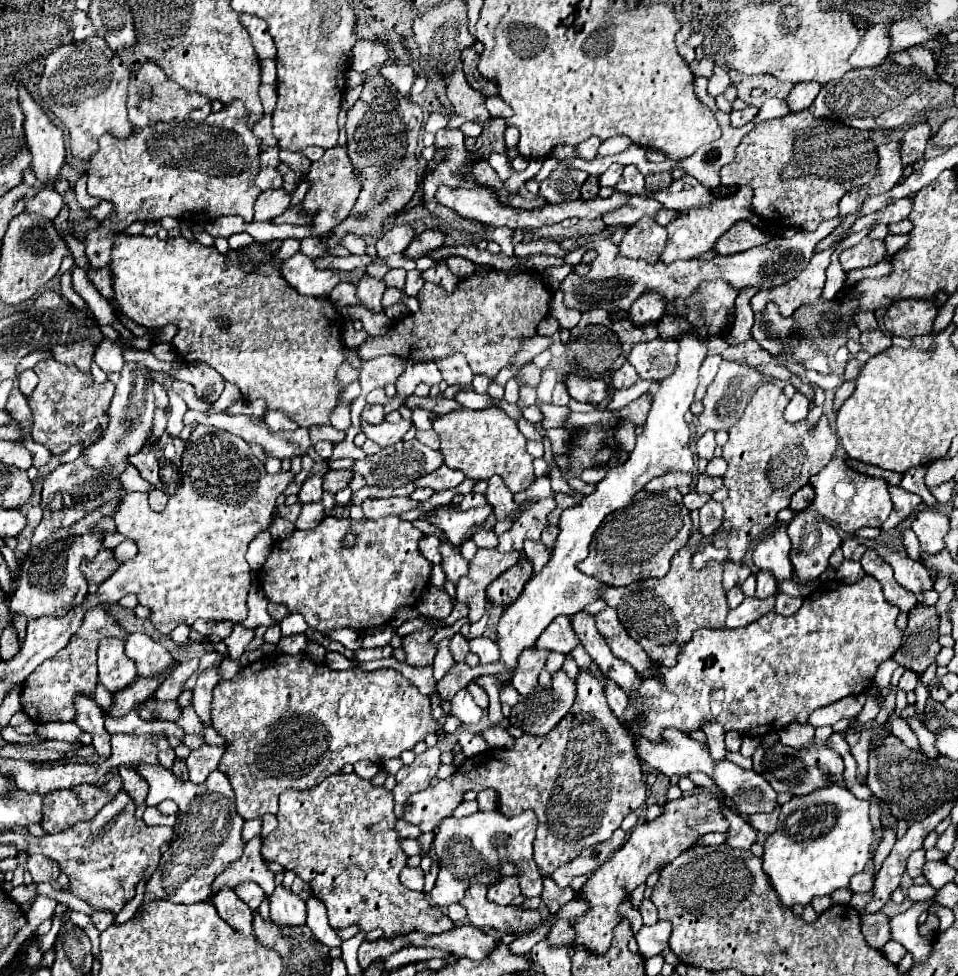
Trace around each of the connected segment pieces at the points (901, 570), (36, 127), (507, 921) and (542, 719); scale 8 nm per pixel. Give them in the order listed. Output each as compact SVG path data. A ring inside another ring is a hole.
M882 543L880 547L876 547L876 551L880 557L886 559L886 563L892 565L896 581L906 591L912 591L916 595L918 603L924 603L922 593L930 591L934 587L934 581L930 579L928 569L922 567L920 563L916 563L914 559L910 559L904 551L898 551L892 543Z
M18 83L18 101L26 117L24 133L32 153L32 171L44 185L52 185L64 163L64 133L60 127L52 125L50 117L22 83Z
M482 883L470 885L460 905L468 911L468 919L478 929L496 929L500 933L526 935L542 925L542 917L538 909L524 911L520 907L502 907L486 899L488 887Z
M564 669L552 675L552 691L538 689L532 695L520 695L520 703L512 707L510 725L530 735L544 735L568 715L576 699L576 679L570 679Z

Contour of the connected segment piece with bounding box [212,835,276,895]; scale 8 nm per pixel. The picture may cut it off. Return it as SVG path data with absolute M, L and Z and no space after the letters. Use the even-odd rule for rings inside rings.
M256 835L256 839L250 839L246 843L244 855L236 861L230 863L224 873L220 873L212 885L212 893L216 893L220 887L230 885L236 887L236 883L242 881L254 881L258 883L266 895L272 895L276 883L274 883L274 873L268 869L266 861L260 855L260 845L262 845L262 837Z

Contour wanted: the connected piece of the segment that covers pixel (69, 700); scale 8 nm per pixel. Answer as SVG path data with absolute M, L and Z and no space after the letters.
M106 605L92 607L86 611L82 625L72 635L70 643L60 653L56 653L52 659L40 663L38 669L28 675L28 679L22 683L22 711L34 723L72 721L74 719L74 697L78 693L94 695L94 683L98 677L96 649L98 649L100 639L104 637L128 639L128 631L106 613Z

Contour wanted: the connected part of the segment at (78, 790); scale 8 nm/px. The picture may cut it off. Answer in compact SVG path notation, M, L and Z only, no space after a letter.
M120 775L106 779L102 785L82 783L72 789L52 791L44 797L40 825L46 833L56 833L80 821L90 821L120 791L124 791Z

